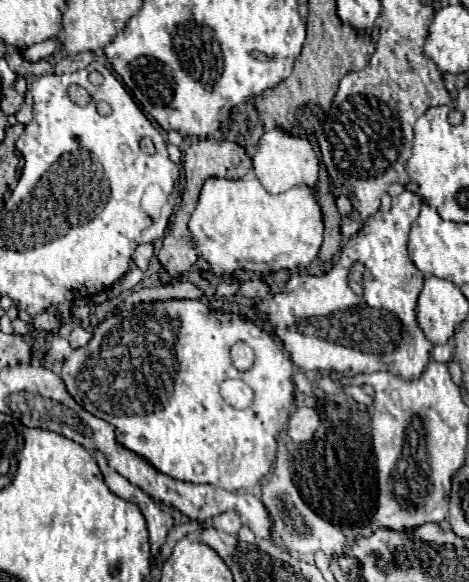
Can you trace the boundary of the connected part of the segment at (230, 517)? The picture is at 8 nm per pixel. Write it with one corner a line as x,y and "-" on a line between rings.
229,510
229,512
223,512
223,514
215,516
215,518
213,518
213,526
215,526
217,530
235,534
235,532
239,532
239,528
241,528
241,520
239,520
239,514
237,514
237,512

